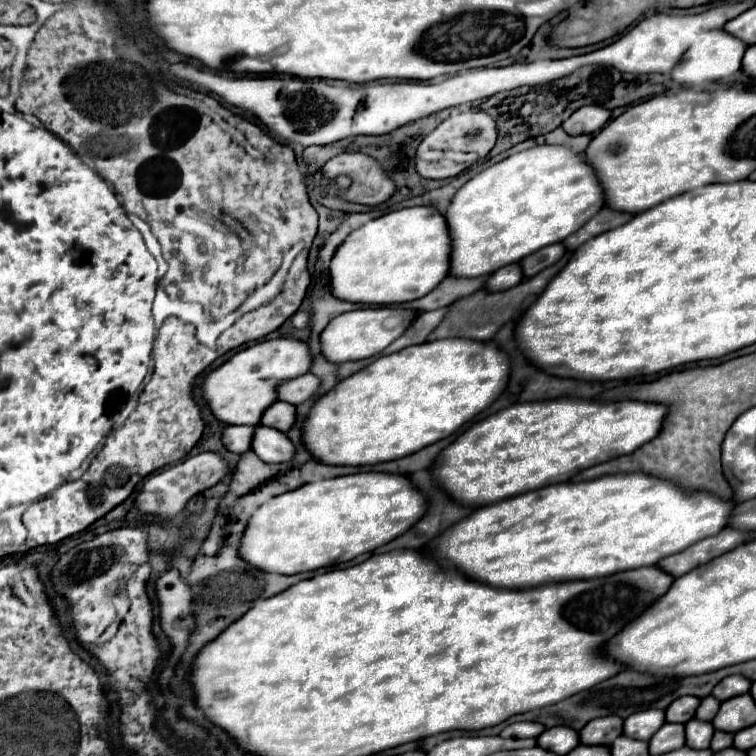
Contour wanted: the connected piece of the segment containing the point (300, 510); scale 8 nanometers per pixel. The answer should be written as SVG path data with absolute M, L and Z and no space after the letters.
M355 473L303 485L265 501L249 519L239 543L241 559L279 575L333 567L403 535L427 509L425 495L403 475Z

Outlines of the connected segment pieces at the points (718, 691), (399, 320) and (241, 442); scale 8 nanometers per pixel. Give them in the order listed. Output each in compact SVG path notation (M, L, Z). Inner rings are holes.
M731 675L731 677L725 677L721 683L715 685L715 689L711 691L711 695L719 701L727 701L731 697L737 697L737 695L743 695L747 693L751 687L751 683L741 677L741 675Z
M367 307L367 309L355 309L343 315L337 315L329 327L321 333L321 353L331 363L345 363L345 361L357 361L367 359L377 353L381 353L389 343L393 343L397 337L403 335L403 331L413 321L415 311L409 309L397 309L397 307Z
M233 425L233 427L225 427L221 441L227 447L227 451L233 453L245 453L249 449L253 437L253 427L249 425Z

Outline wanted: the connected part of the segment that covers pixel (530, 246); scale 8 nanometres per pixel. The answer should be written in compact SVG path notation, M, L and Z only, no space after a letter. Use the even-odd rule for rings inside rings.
M561 145L515 153L469 179L451 199L445 221L451 239L449 275L481 277L525 255L561 243L603 207L603 191L583 155Z

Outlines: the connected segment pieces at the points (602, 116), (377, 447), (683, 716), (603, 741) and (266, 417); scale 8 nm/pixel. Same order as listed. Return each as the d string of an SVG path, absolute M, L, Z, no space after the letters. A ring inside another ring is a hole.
M581 107L561 127L567 135L593 135L609 121L609 111L603 107Z
M441 339L441 341L433 341L433 343L421 343L421 345L413 345L413 347L405 347L397 353L391 355L383 355L379 359L375 359L371 365L367 365L365 369L349 375L347 379L341 379L331 391L327 391L325 395L321 395L313 407L309 409L305 421L303 421L303 435L301 441L305 445L305 449L315 455L317 461L325 463L325 465L351 465L351 467L361 467L361 465L377 465L377 463L385 463L385 461L393 461L393 459L401 459L407 457L411 453L417 453L419 449L449 437L451 433L455 433L463 423L471 421L477 413L481 413L483 409L487 409L503 391L509 379L509 363L507 357L491 343L473 343L471 339Z
M681 697L675 699L667 711L665 711L665 721L667 723L687 723L695 717L695 711L699 707L699 699L697 697Z
M609 715L605 719L593 719L579 731L581 745L605 745L613 743L623 733L623 721L617 715Z
M281 401L269 405L261 417L261 425L273 427L279 431L287 431L293 425L293 421L295 421L295 407Z

